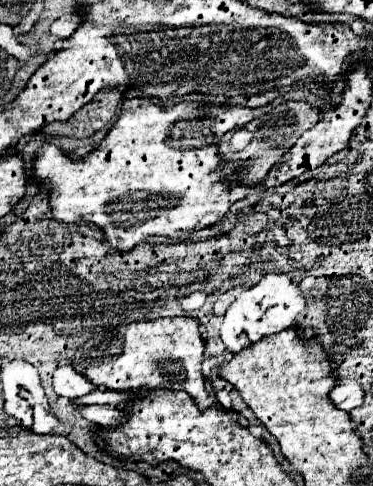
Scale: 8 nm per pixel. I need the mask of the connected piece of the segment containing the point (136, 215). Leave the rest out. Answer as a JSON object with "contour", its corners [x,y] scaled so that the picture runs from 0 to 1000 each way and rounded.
{"contour":[[[351,202],[330,210],[324,235],[276,292],[228,325],[196,329],[158,300],[121,292],[94,317],[88,358],[105,379],[131,391],[137,440],[153,457],[244,457],[282,473],[287,494],[308,514],[351,514],[394,486],[491,490],[523,473],[560,469],[603,449],[619,420],[635,412],[635,383],[625,370],[625,342],[587,342],[582,292],[614,267],[700,239],[700,222],[651,218],[550,218],[539,210],[485,210],[458,222],[426,222],[394,202]]]}

